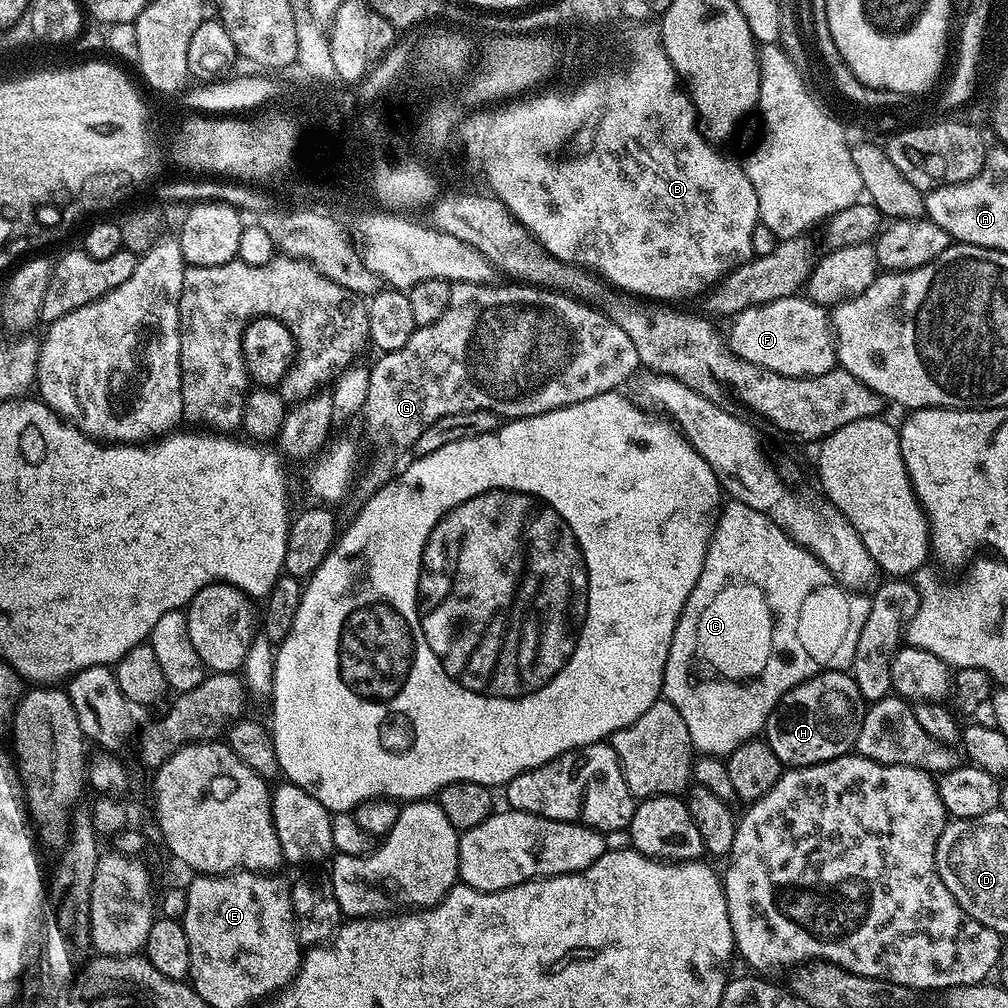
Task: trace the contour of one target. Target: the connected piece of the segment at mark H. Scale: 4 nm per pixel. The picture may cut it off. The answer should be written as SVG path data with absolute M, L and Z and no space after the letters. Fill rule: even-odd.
M847 671L819 672L806 682L794 686L794 690L790 690L780 699L778 706L764 723L762 736L768 741L770 750L778 754L781 765L789 769L808 768L811 764L821 764L839 756L849 755L856 747L858 730L862 726L863 717L862 699L854 677Z

